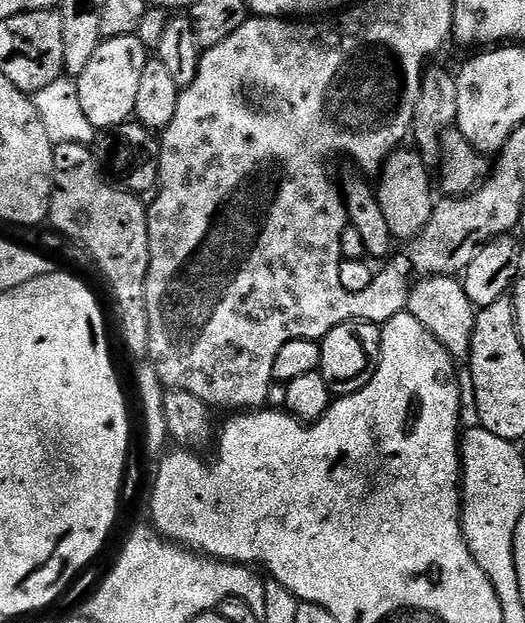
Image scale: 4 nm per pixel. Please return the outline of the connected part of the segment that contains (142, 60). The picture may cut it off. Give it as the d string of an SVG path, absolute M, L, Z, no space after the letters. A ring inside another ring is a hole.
M136 35L101 40L89 64L76 77L82 113L86 114L93 128L97 131L108 130L127 122L135 114L139 82L149 58L148 48Z

